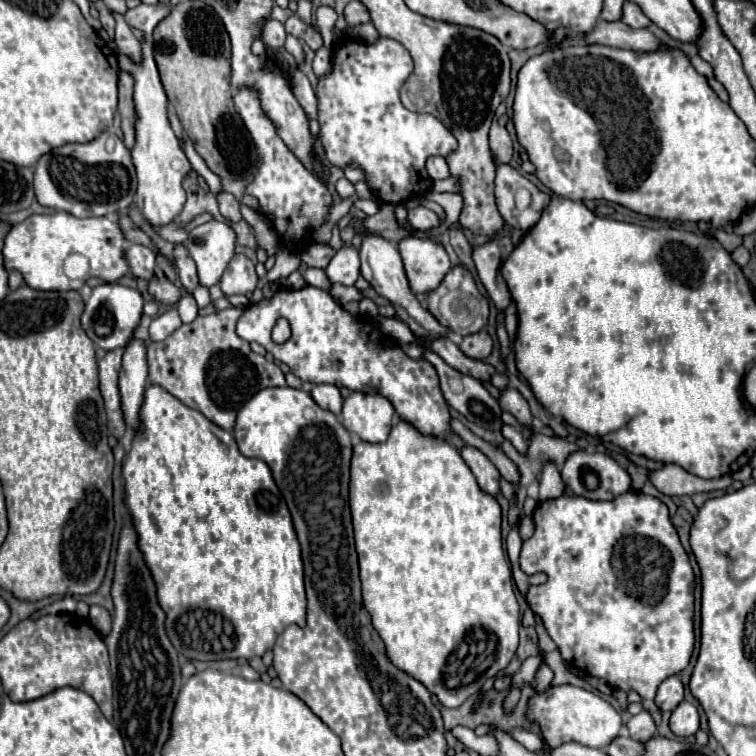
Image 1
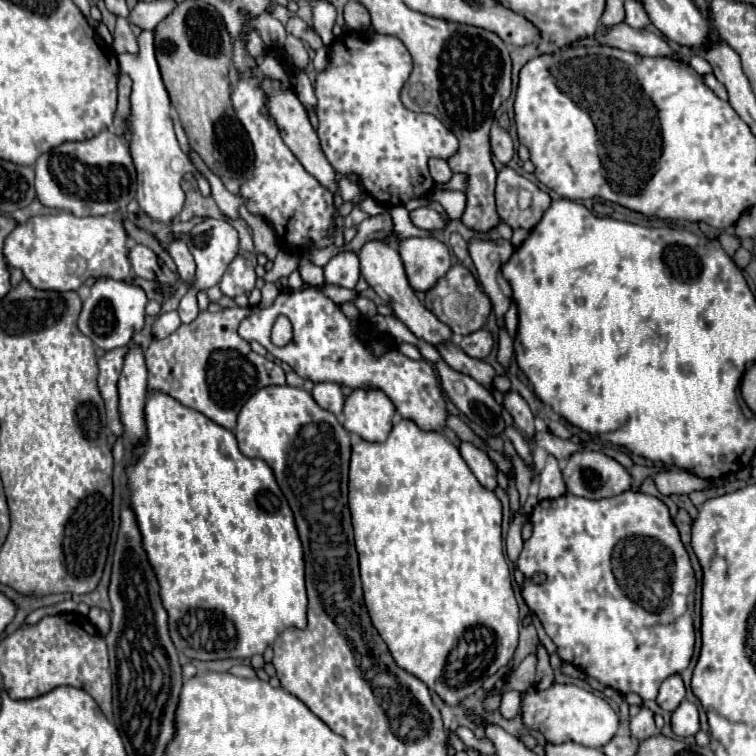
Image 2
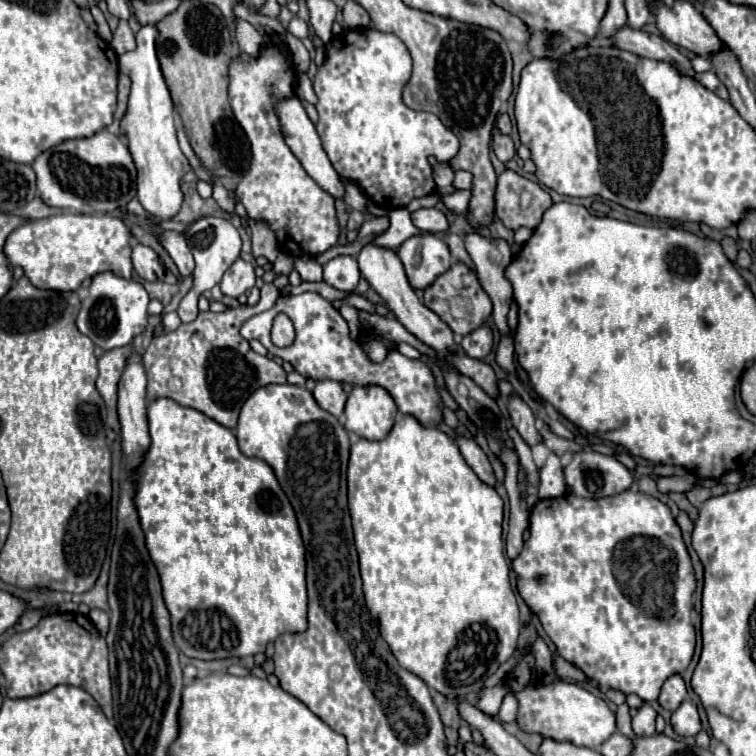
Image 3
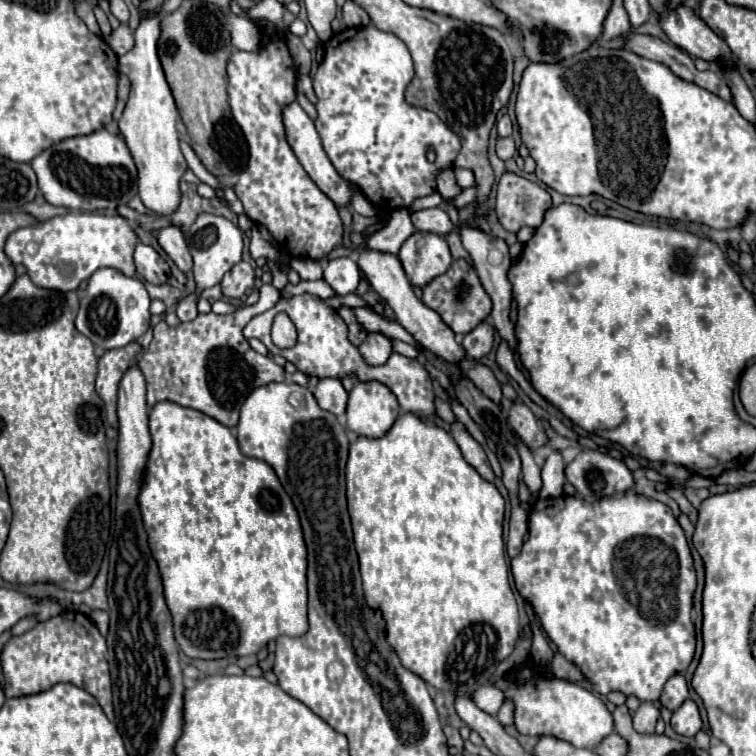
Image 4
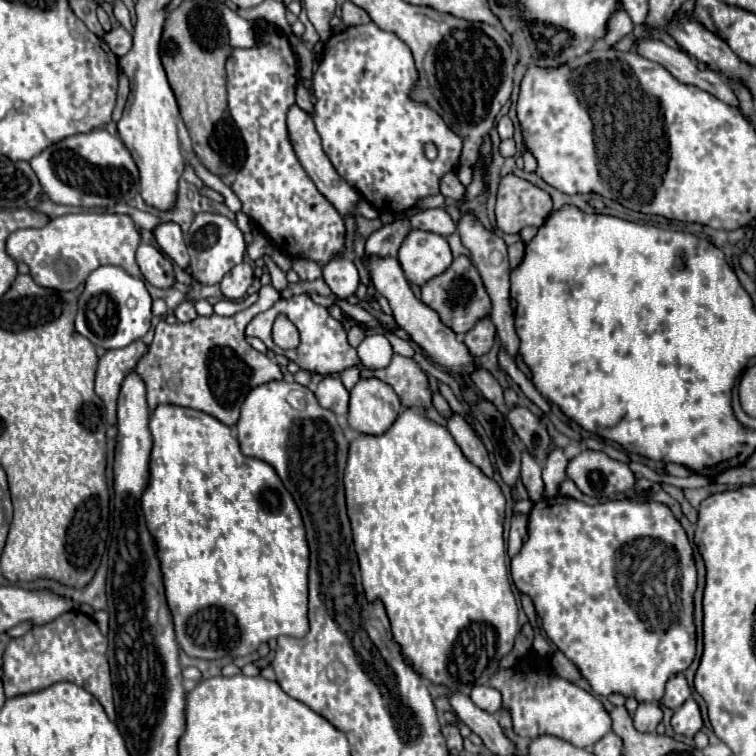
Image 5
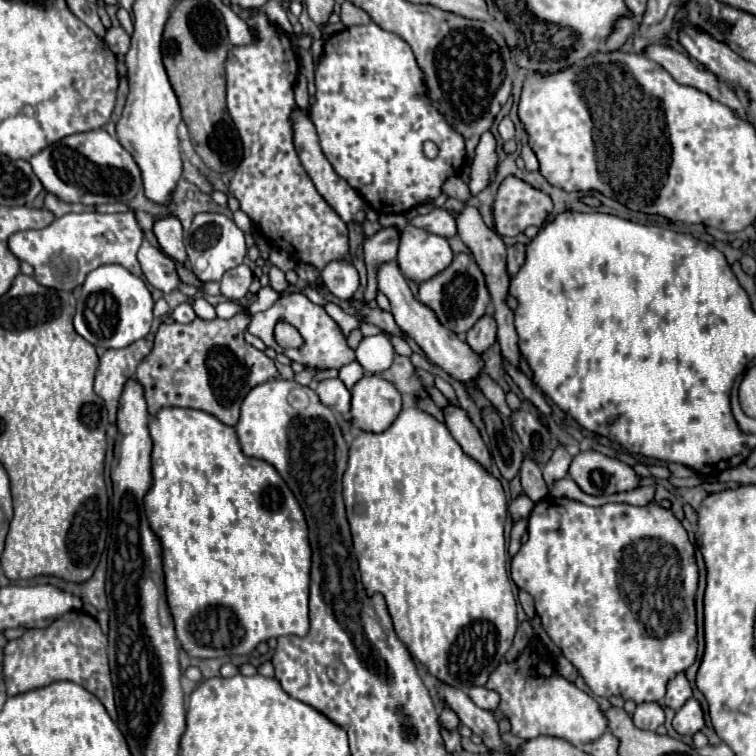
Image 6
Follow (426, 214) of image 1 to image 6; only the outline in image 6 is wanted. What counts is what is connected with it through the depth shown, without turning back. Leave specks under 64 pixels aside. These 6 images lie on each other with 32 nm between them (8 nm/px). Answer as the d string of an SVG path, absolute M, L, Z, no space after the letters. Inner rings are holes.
M434 208L430 214L416 216L412 220L412 224L416 224L416 228L422 228L430 234L444 236L444 238L452 238L458 234L458 226L456 226L454 216L444 208Z

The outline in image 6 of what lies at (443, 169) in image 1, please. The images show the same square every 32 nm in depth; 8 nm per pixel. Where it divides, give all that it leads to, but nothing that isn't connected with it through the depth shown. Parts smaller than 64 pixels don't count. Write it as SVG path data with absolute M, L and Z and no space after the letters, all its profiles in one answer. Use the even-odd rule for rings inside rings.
M452 176L452 180L446 180L444 192L446 192L450 198L456 198L456 200L460 200L460 202L464 202L464 204L472 198L468 184L466 184L460 176Z

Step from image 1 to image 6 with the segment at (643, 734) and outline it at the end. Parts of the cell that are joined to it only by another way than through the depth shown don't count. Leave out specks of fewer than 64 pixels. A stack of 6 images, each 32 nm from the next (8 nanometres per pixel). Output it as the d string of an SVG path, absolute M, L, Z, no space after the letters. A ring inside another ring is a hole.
M642 702L634 710L634 724L642 730L656 730L664 724L664 710L658 702Z

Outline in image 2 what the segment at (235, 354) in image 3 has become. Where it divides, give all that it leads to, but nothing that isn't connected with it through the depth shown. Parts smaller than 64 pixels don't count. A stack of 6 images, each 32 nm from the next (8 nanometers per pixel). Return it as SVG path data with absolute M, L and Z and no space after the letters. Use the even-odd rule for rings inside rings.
M264 284L264 288L262 288L262 302L256 306L256 310L272 306L272 302L276 300L278 294L280 294L280 290L276 288L276 284ZM226 308L216 314L200 312L190 324L182 324L166 338L154 338L144 352L148 368L148 390L176 398L180 404L194 408L232 430L244 402L260 388L286 384L284 370L264 356L252 352L250 344L240 338L238 326L254 308Z

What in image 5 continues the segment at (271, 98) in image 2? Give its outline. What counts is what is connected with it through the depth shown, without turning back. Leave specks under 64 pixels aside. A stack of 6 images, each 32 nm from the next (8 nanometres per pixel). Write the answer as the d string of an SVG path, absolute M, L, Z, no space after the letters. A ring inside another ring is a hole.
M296 104L288 110L288 130L290 130L290 140L294 146L294 152L300 160L300 164L304 166L304 170L308 172L308 176L312 178L312 182L316 184L316 188L320 190L320 194L324 194L324 198L338 210L340 216L354 216L356 214L356 206L360 202L360 194L344 180L338 176L338 172L334 170L334 166L330 164L328 156L324 154L322 146L320 146L320 136L314 128L314 122L310 118L310 114L306 114L304 110L300 110Z

